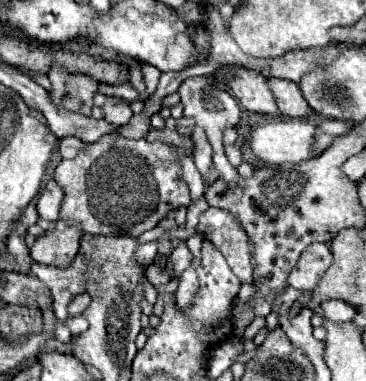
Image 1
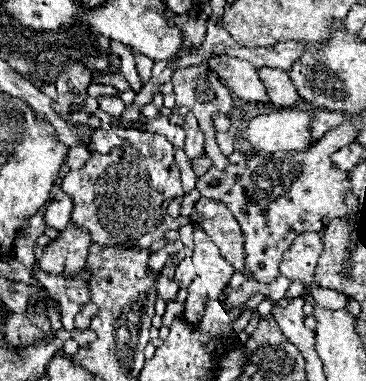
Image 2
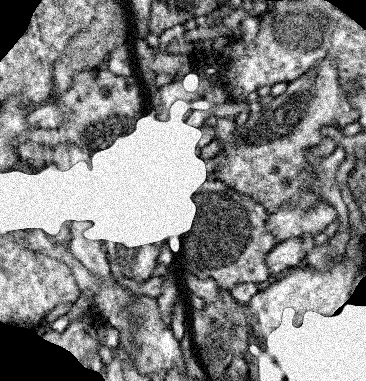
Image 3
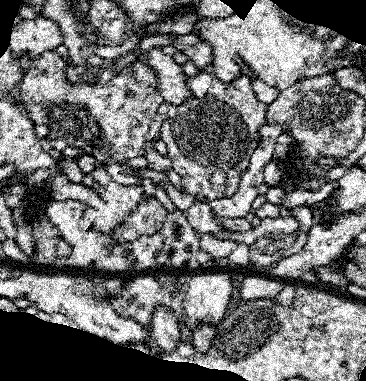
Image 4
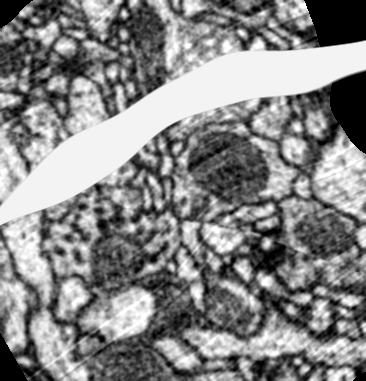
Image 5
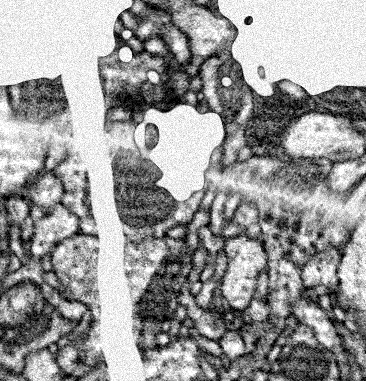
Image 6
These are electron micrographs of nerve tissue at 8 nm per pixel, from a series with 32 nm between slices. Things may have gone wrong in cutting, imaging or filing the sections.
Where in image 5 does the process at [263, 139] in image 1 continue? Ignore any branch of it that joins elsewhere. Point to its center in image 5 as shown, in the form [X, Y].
[128, 313]

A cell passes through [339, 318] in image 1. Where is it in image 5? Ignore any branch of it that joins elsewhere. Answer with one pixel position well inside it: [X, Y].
[38, 153]

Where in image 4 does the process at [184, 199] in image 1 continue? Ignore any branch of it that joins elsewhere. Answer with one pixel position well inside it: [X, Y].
[209, 131]

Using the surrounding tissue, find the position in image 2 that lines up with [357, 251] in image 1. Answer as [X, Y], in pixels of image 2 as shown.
[349, 241]

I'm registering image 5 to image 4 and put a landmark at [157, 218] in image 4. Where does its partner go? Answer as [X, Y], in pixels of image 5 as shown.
[133, 203]

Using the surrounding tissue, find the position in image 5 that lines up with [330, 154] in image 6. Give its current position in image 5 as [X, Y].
[102, 303]

